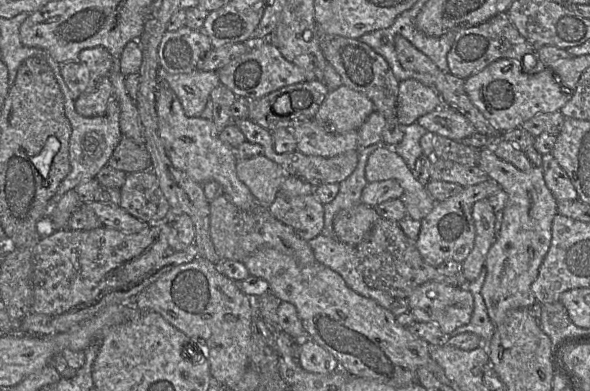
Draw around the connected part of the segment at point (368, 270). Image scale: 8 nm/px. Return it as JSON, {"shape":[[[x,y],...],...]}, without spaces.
{"shape":[[[380,217],[366,237],[355,247],[362,263],[362,277],[365,283],[395,298],[407,299],[417,287],[428,282],[460,287],[470,283],[461,274],[446,276],[440,274],[436,267],[427,264],[416,248],[415,241],[404,234],[396,221]]]}

